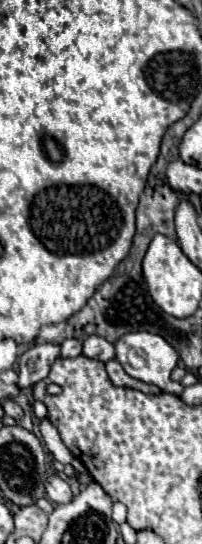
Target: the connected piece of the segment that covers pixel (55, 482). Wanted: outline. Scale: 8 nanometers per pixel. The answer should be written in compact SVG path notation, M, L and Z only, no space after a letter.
M56 474L46 478L46 494L56 504L68 504L72 500L72 490L70 490L68 482Z

